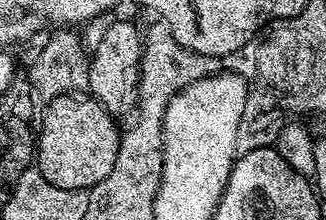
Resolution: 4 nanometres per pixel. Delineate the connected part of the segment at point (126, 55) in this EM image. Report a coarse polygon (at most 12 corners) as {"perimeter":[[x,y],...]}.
{"perimeter":[[118,17],[92,51],[89,94],[108,114],[138,106],[144,35]]}

